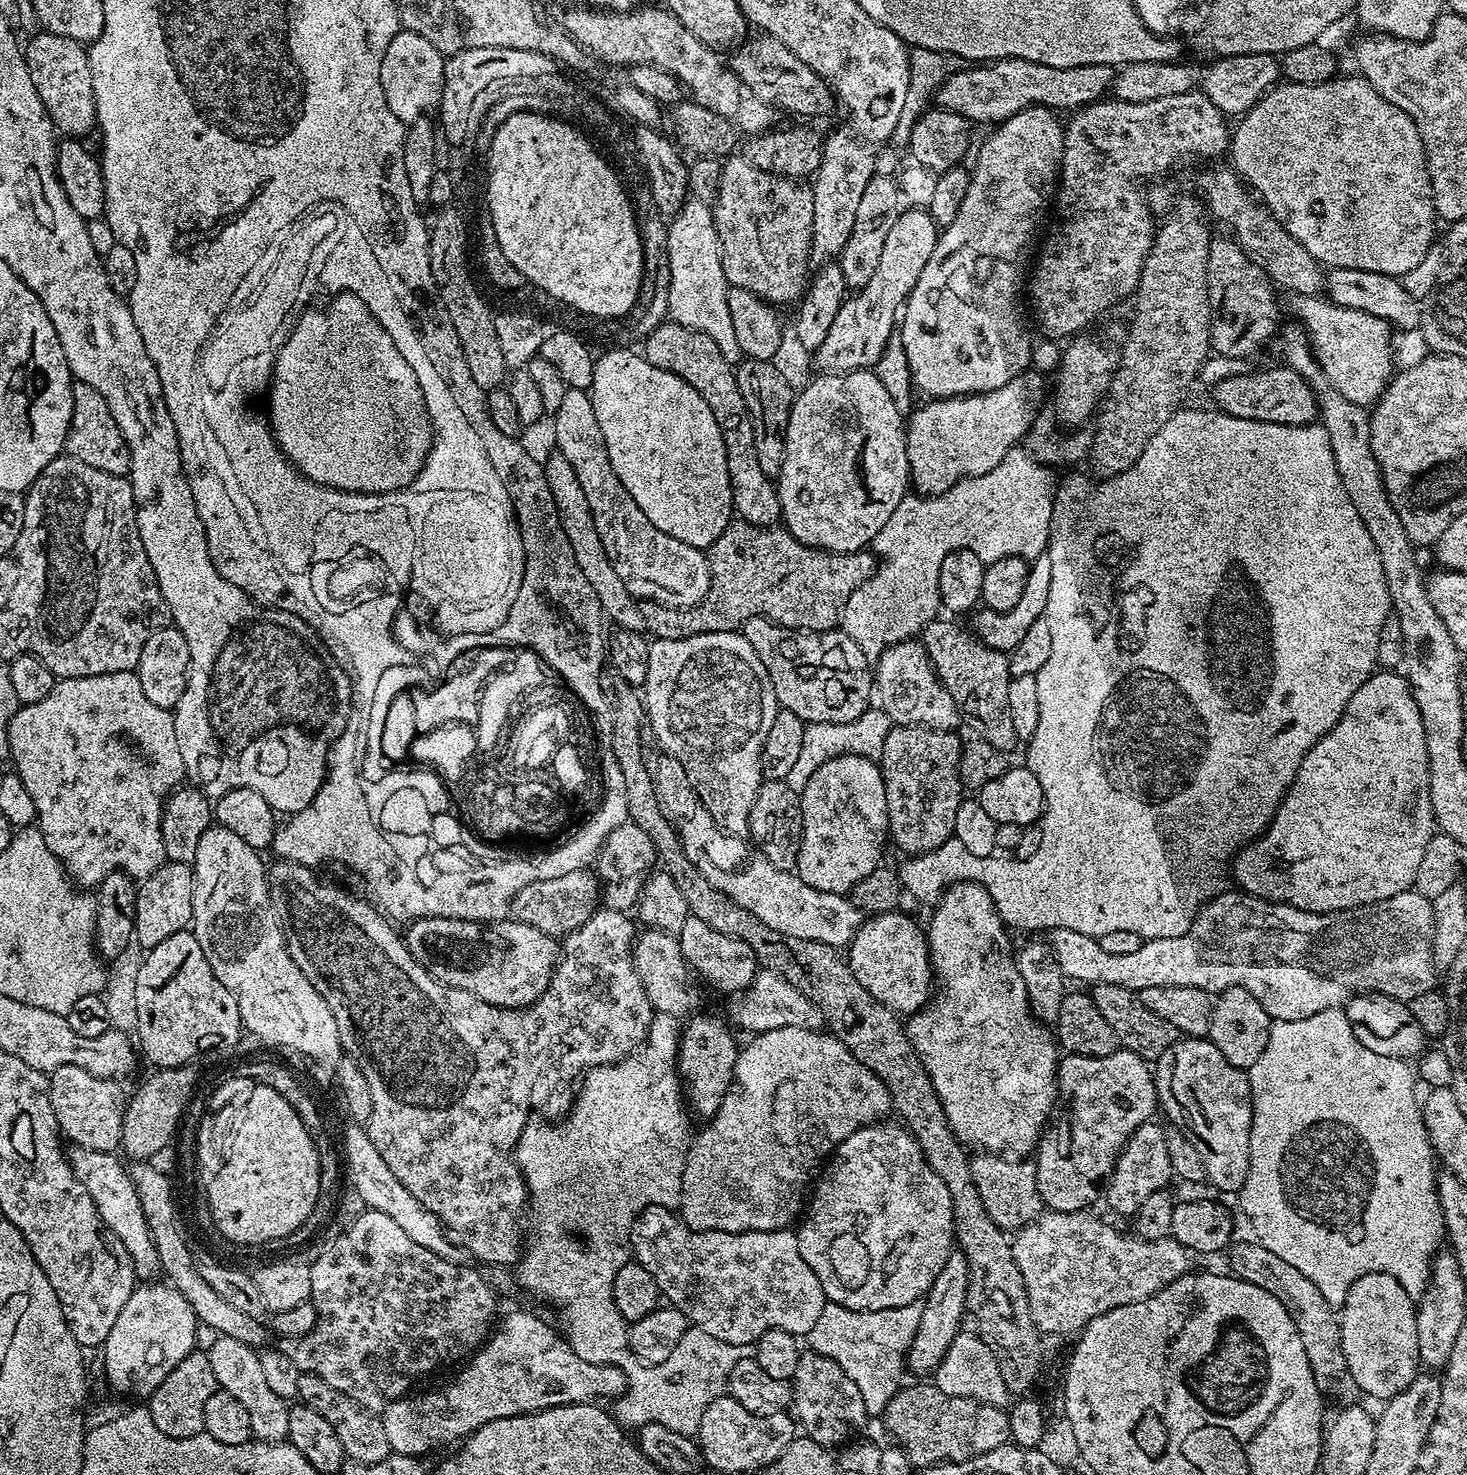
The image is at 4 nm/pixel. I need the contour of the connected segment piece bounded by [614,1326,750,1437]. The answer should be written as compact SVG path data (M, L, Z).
M688 1327L686 1334L670 1350L666 1362L661 1364L627 1365L628 1389L614 1400L614 1415L617 1424L628 1430L637 1430L648 1423L660 1423L667 1430L695 1437L700 1431L702 1414L714 1398L725 1395L730 1370L743 1356L749 1355L746 1344L721 1342L706 1334L706 1330Z

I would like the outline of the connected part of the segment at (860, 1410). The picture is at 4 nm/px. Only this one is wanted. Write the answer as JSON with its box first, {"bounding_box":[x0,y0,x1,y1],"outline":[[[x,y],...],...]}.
{"bounding_box":[790,1350,870,1449],"outline":[[[811,1350],[801,1351],[798,1367],[795,1368],[794,1378],[790,1383],[792,1385],[791,1411],[794,1413],[794,1420],[799,1431],[807,1439],[818,1442],[824,1448],[839,1449],[856,1436],[855,1432],[863,1430],[864,1423],[869,1423],[870,1417],[866,1410],[866,1402],[862,1402],[862,1390],[858,1390],[858,1386],[854,1386],[854,1378],[848,1377],[846,1370],[842,1370],[842,1366],[838,1366],[838,1362],[834,1362],[834,1358],[826,1358]]]}

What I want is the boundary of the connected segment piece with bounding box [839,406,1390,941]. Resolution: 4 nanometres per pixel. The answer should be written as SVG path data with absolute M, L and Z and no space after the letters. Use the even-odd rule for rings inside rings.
M1188 406L1179 412L1175 412L1170 418L1170 422L1166 422L1166 426L1162 426L1162 430L1158 430L1158 434L1154 434L1154 438L1150 438L1150 442L1146 442L1146 450L1142 450L1138 462L1134 462L1134 466L1130 466L1130 470L1126 470L1117 476L1101 479L1096 483L1100 484L1091 484L1084 476L1068 476L1056 488L1055 474L1046 465L1039 464L1024 449L1024 446L1017 446L1009 450L1006 458L1002 458L1002 462L998 462L998 466L994 466L994 470L986 470L984 474L978 474L977 476L965 476L963 480L959 480L954 486L950 486L937 496L905 495L904 500L898 502L898 510L894 510L894 514L890 514L886 526L882 526L882 530L878 530L878 534L872 539L871 551L880 559L876 565L876 572L862 587L854 590L854 594L850 594L850 598L846 598L846 606L840 612L839 627L851 640L858 642L858 650L862 650L862 654L866 654L869 661L874 662L891 644L913 639L917 634L923 633L924 627L930 621L937 619L939 612L936 611L941 611L942 608L940 591L938 590L938 570L942 566L942 558L946 558L946 554L950 554L959 548L974 550L974 554L978 554L978 558L982 558L982 562L987 566L998 562L998 558L1006 558L1007 556L1021 556L1023 560L1031 562L1037 560L1042 555L1042 550L1046 549L1046 555L1050 558L1050 598L1046 598L1046 610L1043 615L1050 622L1050 659L1047 660L1046 666L1042 666L1042 670L1038 670L1035 675L1038 682L1038 730L1034 730L1032 739L1027 741L1026 744L1026 748L1028 748L1026 767L1038 778L1044 795L1044 815L1038 821L1038 827L1042 830L1042 846L1038 846L1038 851L1025 860L1015 858L999 860L999 855L996 854L991 856L970 854L970 850L966 850L966 846L962 846L962 842L953 838L942 842L942 846L938 846L934 850L919 852L916 856L908 856L905 859L905 864L899 865L898 868L900 882L909 897L912 895L916 900L925 900L928 906L935 905L936 901L943 896L945 888L949 888L951 884L959 884L961 880L981 884L990 894L990 898L1005 925L1012 930L1025 928L1026 931L1032 932L1028 934L1040 934L1043 928L1048 928L1047 930L1065 928L1066 930L1078 930L1078 934L1086 934L1097 938L1102 934L1115 934L1118 930L1126 930L1129 934L1138 934L1141 941L1153 940L1154 938L1178 938L1182 934L1186 934L1186 930L1190 930L1190 926L1196 920L1196 915L1199 914L1200 909L1209 900L1225 891L1227 884L1224 883L1229 883L1230 865L1236 853L1244 845L1251 844L1261 832L1267 829L1269 822L1272 821L1274 814L1280 808L1280 801L1288 793L1288 788L1298 774L1298 766L1302 766L1302 758L1306 758L1308 751L1340 721L1350 698L1354 694L1354 690L1358 690L1358 686L1362 686L1362 682L1366 682L1377 667L1378 638L1382 634L1382 626L1390 614L1386 574L1382 572L1382 558L1378 558L1374 538L1370 538L1370 533L1366 531L1366 526L1362 522L1358 510L1354 510L1354 502L1350 502L1350 494L1346 494L1346 486L1342 486L1342 478L1338 474L1338 466L1334 462L1334 450L1330 446L1330 434L1326 434L1324 425L1319 422L1298 426L1254 422L1246 418L1227 416L1226 413L1215 410L1195 412L1191 406ZM1267 664L1272 664L1272 673L1269 674L1268 685L1265 686L1264 693L1260 696L1260 668L1266 667Z

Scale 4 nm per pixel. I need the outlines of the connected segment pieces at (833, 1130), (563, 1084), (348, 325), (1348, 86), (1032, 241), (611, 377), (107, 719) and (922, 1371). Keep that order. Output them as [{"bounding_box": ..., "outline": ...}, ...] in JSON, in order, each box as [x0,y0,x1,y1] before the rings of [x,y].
[{"bounding_box":[678,1026,893,1232],"outline":[[[782,1026],[778,1030],[757,1032],[749,1040],[752,1041],[745,1048],[743,1045],[736,1057],[734,1090],[726,1093],[722,1098],[722,1106],[718,1106],[715,1116],[705,1123],[708,1125],[701,1132],[699,1129],[693,1135],[688,1146],[686,1166],[682,1170],[682,1190],[680,1191],[678,1215],[696,1232],[769,1232],[779,1228],[788,1228],[791,1225],[791,1220],[796,1215],[796,1219],[801,1215],[806,1193],[809,1191],[818,1169],[835,1153],[839,1144],[846,1138],[850,1138],[850,1134],[883,1121],[887,1117],[884,1115],[893,1111],[892,1095],[888,1093],[887,1086],[870,1069],[862,1066],[862,1062],[858,1062],[858,1058],[854,1058],[854,1054],[850,1054],[850,1050],[841,1040],[827,1031],[799,1028],[798,1026]]]},{"bounding_box":[266,858,654,1266],"outline":[[[276,858],[276,859],[273,859],[273,861],[274,861],[274,862],[273,862],[273,864],[272,864],[272,861],[271,861],[271,863],[269,863],[269,864],[268,864],[268,865],[267,865],[267,868],[266,868],[266,871],[267,871],[267,873],[268,873],[268,893],[269,893],[269,894],[270,894],[270,898],[271,898],[271,899],[272,899],[272,910],[273,910],[273,912],[275,912],[275,913],[276,913],[276,916],[277,916],[277,917],[278,917],[278,919],[279,919],[279,920],[280,920],[280,929],[281,929],[281,930],[283,930],[283,931],[284,931],[284,941],[285,941],[285,942],[286,942],[286,946],[287,946],[287,947],[288,947],[288,953],[289,953],[289,954],[290,954],[290,958],[294,958],[294,962],[295,962],[295,963],[296,963],[296,965],[297,965],[297,966],[298,966],[298,970],[302,970],[302,974],[303,974],[303,975],[304,975],[304,976],[305,976],[305,978],[306,978],[306,979],[307,979],[307,980],[308,980],[308,981],[309,981],[309,982],[310,982],[310,983],[311,983],[311,984],[312,984],[312,985],[313,985],[313,986],[314,986],[314,990],[318,990],[318,994],[322,994],[322,998],[323,998],[323,999],[324,999],[324,1008],[325,1008],[325,1009],[326,1009],[326,1012],[327,1012],[327,1015],[328,1015],[328,1016],[329,1016],[329,1017],[330,1017],[330,1020],[333,1020],[333,1022],[334,1022],[334,1023],[336,1023],[336,1024],[333,1024],[333,1025],[334,1025],[334,1031],[335,1031],[335,1032],[337,1032],[337,1034],[338,1034],[338,1035],[340,1035],[340,1048],[341,1048],[341,1049],[343,1049],[343,1051],[345,1051],[345,1050],[346,1050],[346,1051],[348,1051],[348,1052],[345,1052],[345,1053],[347,1053],[347,1055],[348,1055],[348,1056],[349,1056],[349,1057],[350,1057],[350,1059],[351,1059],[351,1060],[353,1060],[353,1062],[355,1062],[355,1064],[356,1064],[356,1065],[357,1065],[357,1066],[358,1066],[358,1070],[362,1070],[362,1075],[363,1075],[363,1076],[364,1076],[364,1077],[366,1077],[366,1082],[367,1082],[367,1084],[368,1084],[368,1085],[370,1085],[370,1098],[374,1098],[374,1106],[373,1106],[373,1107],[372,1107],[372,1113],[371,1113],[371,1114],[370,1114],[370,1122],[369,1122],[369,1123],[368,1123],[368,1124],[367,1124],[367,1125],[366,1125],[366,1135],[368,1135],[368,1137],[369,1137],[369,1138],[370,1138],[370,1142],[374,1142],[374,1147],[376,1147],[376,1149],[378,1149],[378,1154],[382,1154],[382,1158],[383,1158],[383,1159],[384,1159],[384,1161],[385,1161],[385,1162],[386,1162],[386,1166],[390,1166],[390,1170],[391,1170],[391,1171],[392,1171],[392,1173],[393,1173],[393,1174],[394,1174],[394,1178],[398,1178],[398,1182],[402,1182],[402,1186],[406,1186],[406,1190],[410,1190],[410,1194],[414,1194],[414,1198],[418,1198],[418,1202],[422,1202],[422,1206],[426,1206],[426,1210],[430,1210],[430,1211],[431,1211],[431,1212],[432,1212],[432,1213],[433,1213],[433,1214],[435,1214],[435,1215],[436,1215],[436,1217],[437,1217],[437,1219],[439,1219],[439,1220],[440,1220],[440,1223],[441,1223],[441,1224],[443,1224],[443,1225],[444,1225],[444,1227],[445,1227],[445,1229],[447,1229],[447,1231],[448,1231],[448,1232],[449,1232],[449,1233],[451,1233],[451,1235],[452,1235],[452,1236],[453,1236],[453,1237],[455,1237],[455,1239],[456,1239],[456,1240],[457,1240],[457,1241],[458,1241],[458,1244],[459,1244],[459,1246],[461,1246],[461,1248],[463,1248],[463,1249],[464,1249],[464,1251],[465,1251],[465,1252],[466,1252],[466,1253],[467,1253],[467,1255],[468,1255],[468,1256],[469,1256],[469,1257],[472,1257],[472,1258],[474,1258],[474,1256],[477,1256],[477,1258],[478,1258],[478,1259],[480,1259],[480,1260],[481,1260],[481,1262],[482,1262],[482,1263],[484,1263],[484,1264],[509,1264],[509,1266],[512,1266],[512,1265],[515,1265],[515,1264],[516,1264],[516,1263],[517,1263],[517,1261],[519,1261],[519,1260],[520,1260],[520,1259],[521,1259],[521,1256],[522,1256],[522,1244],[521,1244],[521,1248],[520,1248],[520,1219],[522,1219],[522,1218],[523,1218],[523,1216],[524,1216],[524,1219],[525,1219],[525,1216],[526,1216],[526,1205],[527,1205],[527,1204],[528,1204],[528,1203],[529,1203],[529,1198],[528,1198],[528,1188],[527,1188],[527,1187],[526,1187],[526,1185],[525,1185],[525,1184],[524,1184],[524,1178],[523,1178],[523,1176],[521,1176],[521,1175],[520,1175],[520,1170],[519,1170],[519,1168],[517,1168],[517,1167],[516,1167],[516,1161],[515,1161],[515,1159],[512,1159],[512,1158],[510,1158],[510,1157],[511,1157],[511,1156],[512,1156],[512,1155],[513,1155],[513,1153],[515,1153],[515,1150],[516,1150],[516,1143],[517,1143],[517,1142],[518,1142],[518,1138],[519,1138],[519,1137],[520,1137],[520,1135],[521,1135],[521,1134],[522,1134],[522,1130],[523,1130],[523,1129],[524,1129],[524,1127],[526,1127],[526,1126],[527,1126],[527,1124],[528,1124],[528,1123],[529,1123],[529,1122],[530,1122],[530,1121],[531,1121],[531,1120],[532,1120],[532,1119],[533,1119],[533,1116],[534,1116],[534,1114],[539,1114],[539,1115],[540,1115],[540,1116],[541,1116],[541,1117],[543,1117],[543,1119],[545,1119],[545,1120],[547,1120],[547,1121],[549,1121],[549,1122],[556,1122],[556,1121],[559,1121],[559,1120],[560,1120],[560,1119],[561,1119],[561,1118],[563,1118],[563,1117],[565,1117],[565,1116],[567,1116],[567,1115],[568,1115],[568,1113],[569,1113],[569,1112],[571,1112],[571,1110],[572,1110],[572,1102],[573,1102],[573,1099],[574,1099],[574,1089],[575,1089],[575,1088],[576,1088],[576,1087],[577,1087],[577,1084],[578,1084],[578,1081],[579,1081],[579,1080],[580,1080],[580,1079],[581,1079],[581,1077],[583,1077],[583,1075],[584,1075],[584,1073],[585,1073],[585,1072],[587,1072],[587,1071],[588,1071],[588,1069],[590,1069],[590,1068],[597,1068],[597,1067],[598,1067],[598,1066],[602,1066],[602,1065],[603,1065],[603,1064],[616,1064],[616,1063],[617,1063],[617,1062],[618,1062],[618,1061],[619,1061],[619,1060],[624,1060],[624,1059],[626,1059],[626,1057],[628,1057],[628,1055],[630,1055],[630,1053],[632,1053],[632,1052],[635,1052],[635,1051],[636,1051],[636,1049],[637,1049],[637,1048],[639,1048],[639,1047],[640,1047],[640,1045],[641,1045],[641,1044],[643,1044],[643,1042],[644,1042],[644,1040],[645,1040],[645,1039],[646,1039],[646,1038],[647,1038],[647,1037],[648,1037],[648,1031],[649,1031],[649,1030],[650,1030],[650,1026],[651,1026],[651,1025],[652,1025],[652,1017],[653,1017],[653,1015],[654,1015],[654,1009],[653,1009],[653,1006],[652,1006],[652,1003],[651,1003],[651,1002],[650,1002],[650,998],[646,998],[646,990],[645,990],[645,989],[644,989],[644,987],[643,987],[643,986],[642,986],[642,982],[641,982],[641,981],[640,981],[640,979],[639,979],[639,978],[638,978],[638,970],[637,970],[637,969],[636,969],[636,967],[635,967],[635,966],[634,966],[634,962],[633,962],[633,961],[632,961],[632,946],[633,946],[633,944],[635,944],[635,943],[636,943],[636,937],[637,937],[637,935],[638,935],[638,928],[637,928],[637,925],[636,925],[636,924],[635,924],[635,923],[634,923],[634,920],[633,920],[633,924],[634,924],[634,925],[632,925],[632,920],[631,920],[631,918],[630,918],[630,917],[631,917],[631,915],[629,915],[629,913],[628,913],[628,912],[619,912],[619,911],[618,911],[618,910],[614,910],[614,909],[613,909],[613,908],[605,908],[605,907],[601,907],[601,908],[600,908],[600,909],[599,909],[599,910],[598,910],[598,911],[597,911],[597,912],[596,912],[596,913],[594,913],[594,914],[593,914],[593,915],[592,915],[592,916],[591,916],[591,917],[590,917],[590,918],[589,918],[589,920],[587,920],[587,921],[586,921],[586,922],[582,922],[582,926],[578,926],[578,930],[574,930],[574,931],[573,931],[573,932],[571,932],[571,933],[570,933],[570,934],[569,934],[569,935],[568,935],[568,936],[565,936],[565,937],[563,937],[563,940],[562,940],[562,947],[561,947],[561,948],[560,948],[560,959],[559,959],[559,960],[557,960],[557,961],[556,961],[556,969],[555,969],[555,970],[554,970],[554,974],[553,974],[553,975],[552,975],[552,981],[551,981],[551,982],[550,982],[550,986],[546,986],[546,990],[545,990],[545,991],[544,991],[544,992],[543,992],[543,994],[541,994],[541,996],[539,996],[539,998],[538,998],[538,999],[537,999],[537,1000],[535,1000],[535,1001],[534,1001],[534,1002],[533,1002],[533,1004],[529,1004],[529,1005],[528,1005],[528,1007],[527,1007],[527,1008],[499,1008],[499,1007],[498,1007],[498,1006],[494,1006],[494,1005],[493,1005],[493,1004],[487,1004],[487,1003],[486,1003],[486,1002],[482,1002],[482,1001],[481,1001],[481,1000],[479,1000],[479,999],[478,999],[478,998],[474,998],[474,994],[470,994],[470,993],[469,993],[469,992],[467,992],[467,990],[466,990],[466,989],[465,989],[465,988],[451,988],[451,987],[450,987],[450,986],[446,986],[446,985],[445,985],[445,984],[439,984],[439,983],[438,983],[438,981],[437,981],[437,980],[436,980],[436,979],[435,979],[435,978],[434,978],[434,977],[433,977],[433,976],[432,976],[432,975],[431,975],[431,974],[430,974],[430,973],[428,973],[428,972],[427,972],[427,971],[426,971],[426,969],[425,969],[425,968],[423,968],[423,966],[422,966],[422,965],[420,965],[420,963],[419,963],[419,962],[417,962],[417,961],[416,961],[416,960],[415,960],[415,958],[413,958],[413,956],[412,956],[412,955],[411,955],[411,954],[410,954],[410,950],[409,950],[409,949],[408,949],[408,947],[406,947],[406,946],[405,946],[405,945],[404,945],[404,938],[403,938],[403,935],[401,935],[401,933],[400,933],[400,932],[399,932],[399,931],[398,931],[398,932],[397,932],[397,933],[396,933],[396,932],[395,932],[395,930],[394,930],[394,929],[392,929],[392,927],[394,927],[394,924],[393,924],[393,921],[392,921],[392,920],[391,920],[391,919],[388,919],[388,918],[385,918],[385,917],[384,917],[384,916],[383,916],[383,915],[381,915],[381,913],[380,913],[380,912],[379,912],[379,911],[377,911],[377,909],[376,909],[376,908],[375,908],[375,907],[373,907],[373,905],[372,905],[372,904],[371,904],[371,903],[369,903],[369,901],[368,901],[368,900],[367,900],[367,899],[364,899],[364,898],[361,898],[361,900],[359,900],[359,898],[358,898],[358,897],[356,897],[356,896],[351,896],[351,894],[350,894],[350,893],[348,893],[348,892],[346,892],[346,891],[345,891],[345,890],[344,890],[344,889],[342,889],[342,888],[339,888],[339,886],[338,886],[338,885],[336,885],[336,884],[327,884],[327,882],[326,882],[326,881],[324,881],[324,880],[319,880],[319,878],[318,878],[318,877],[316,877],[316,876],[315,876],[315,874],[314,874],[314,873],[312,873],[312,872],[315,872],[315,871],[313,871],[313,869],[312,869],[312,868],[311,868],[311,867],[309,867],[309,865],[307,865],[307,864],[295,864],[295,862],[294,862],[294,861],[293,861],[293,860],[282,860],[282,859],[279,859],[279,858]]]},{"bounding_box":[266,292,434,492],"outline":[[[342,292],[339,295],[331,297],[327,301],[328,304],[325,308],[316,308],[317,306],[309,307],[307,310],[299,313],[298,319],[300,320],[291,325],[286,342],[280,351],[276,353],[276,365],[272,367],[272,382],[266,393],[266,401],[268,400],[268,412],[266,411],[267,419],[270,421],[270,427],[272,430],[272,437],[276,439],[276,445],[280,447],[280,452],[295,468],[300,471],[304,477],[308,480],[313,480],[316,484],[321,484],[327,488],[337,488],[343,492],[393,492],[399,488],[405,488],[407,484],[412,484],[416,481],[416,475],[419,474],[420,469],[424,467],[425,460],[428,457],[429,450],[432,448],[432,437],[434,435],[434,429],[432,427],[432,421],[428,414],[427,406],[425,406],[425,396],[422,394],[422,390],[418,386],[418,378],[414,374],[412,364],[408,361],[403,353],[400,352],[398,346],[395,345],[394,338],[390,338],[390,334],[386,334],[386,330],[380,325],[374,318],[374,314],[368,308],[368,305],[364,303],[364,300],[358,296],[355,296],[352,292]]]},{"bounding_box":[1230,74,1438,278],"outline":[[[1359,74],[1342,76],[1321,84],[1290,84],[1287,82],[1277,84],[1249,112],[1244,113],[1242,119],[1237,123],[1241,123],[1237,128],[1235,125],[1230,136],[1230,157],[1232,156],[1233,160],[1231,163],[1236,172],[1243,177],[1249,189],[1272,212],[1274,218],[1305,246],[1320,265],[1328,268],[1374,270],[1378,274],[1403,278],[1410,270],[1414,270],[1414,266],[1418,266],[1418,262],[1422,262],[1422,258],[1426,258],[1426,254],[1434,247],[1435,240],[1432,239],[1436,236],[1436,224],[1438,225],[1436,207],[1432,197],[1432,183],[1428,173],[1428,159],[1424,153],[1422,138],[1412,119],[1402,110],[1398,110],[1398,106],[1386,102],[1386,98],[1382,98],[1382,94],[1378,94],[1378,90],[1374,90],[1374,86],[1370,86],[1370,82],[1363,76]]]},{"bounding_box":[898,108,1065,398],"outline":[[[1024,108],[1014,114],[1009,120],[1003,121],[999,126],[993,127],[988,141],[980,148],[980,157],[976,160],[976,169],[971,169],[971,180],[966,198],[962,201],[961,209],[954,222],[937,235],[934,254],[930,254],[930,262],[926,262],[926,270],[918,278],[914,290],[902,309],[902,319],[898,324],[898,340],[904,347],[904,360],[908,363],[908,372],[916,383],[920,392],[925,392],[928,398],[943,398],[946,396],[974,396],[990,390],[998,390],[1010,382],[1010,378],[1018,378],[1018,374],[1029,371],[1032,360],[1032,336],[1028,333],[1028,324],[1024,321],[1024,308],[1026,312],[1026,273],[1030,268],[1030,261],[1034,256],[1034,249],[1038,244],[1036,231],[1044,220],[1044,215],[1049,215],[1050,205],[1054,200],[1054,193],[1058,187],[1060,175],[1060,159],[1064,156],[1064,130],[1065,125],[1056,121],[1057,113],[1051,108]]]},{"bounding_box":[591,347,734,550],"outline":[[[631,347],[609,349],[595,357],[596,382],[591,398],[594,418],[598,418],[602,438],[606,438],[610,466],[614,466],[618,482],[626,486],[630,498],[638,502],[642,514],[646,514],[662,534],[670,534],[670,538],[678,538],[678,542],[686,542],[686,546],[707,550],[734,519],[722,430],[718,430],[718,422],[714,422],[714,414],[710,414],[710,406],[702,402],[698,390],[678,378],[678,374],[650,366],[650,362]]]},{"bounding_box":[8,671,186,885],"outline":[[[135,671],[98,674],[82,678],[60,678],[55,681],[50,694],[33,705],[21,704],[8,723],[8,752],[12,756],[11,767],[22,778],[30,798],[34,798],[34,810],[38,817],[38,827],[46,846],[59,858],[64,871],[77,885],[99,885],[102,878],[111,872],[124,872],[133,878],[143,878],[154,874],[164,863],[166,857],[162,846],[162,814],[169,796],[185,783],[186,773],[182,754],[178,751],[178,734],[174,734],[174,715],[169,709],[154,706],[146,698]]]},{"bounding_box":[906,1250,970,1377],"outline":[[[953,1250],[946,1258],[942,1270],[938,1270],[938,1278],[934,1278],[932,1289],[922,1300],[918,1330],[906,1357],[907,1371],[916,1375],[913,1377],[931,1377],[942,1358],[946,1358],[946,1350],[950,1350],[954,1338],[961,1335],[960,1319],[965,1319],[966,1316],[966,1294],[969,1286],[970,1266],[959,1250]]]}]

